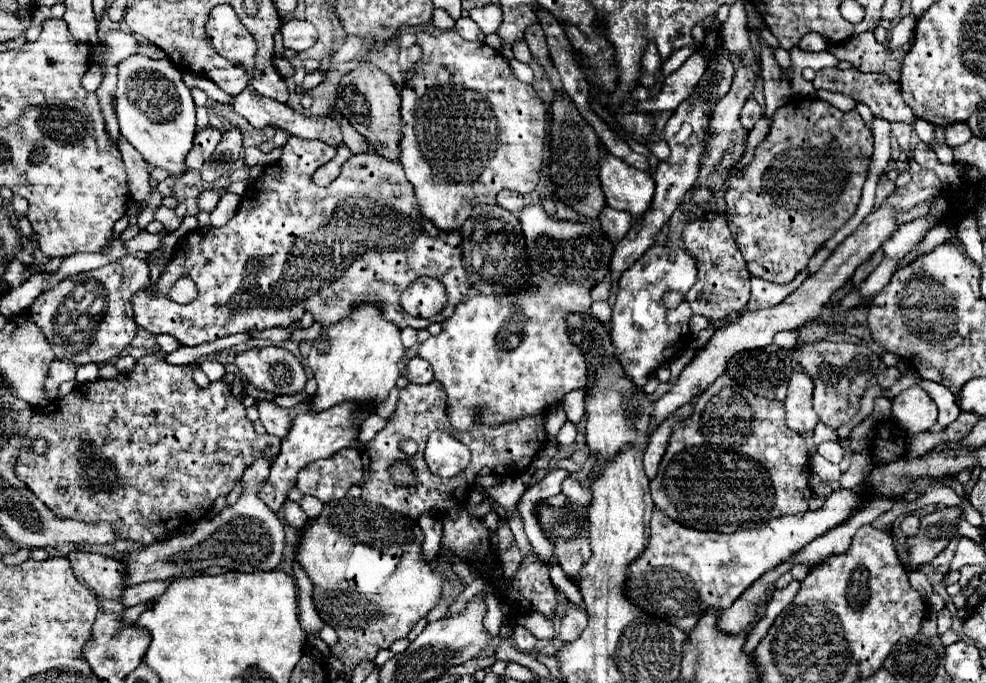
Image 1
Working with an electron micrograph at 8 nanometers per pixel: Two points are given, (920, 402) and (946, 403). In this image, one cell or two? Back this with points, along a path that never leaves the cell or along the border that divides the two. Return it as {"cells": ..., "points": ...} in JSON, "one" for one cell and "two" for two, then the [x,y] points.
{"cells":"two","points":[[918,385],[921,388],[923,388],[924,391],[927,391],[928,395],[931,396],[931,398],[935,401],[935,404],[937,404],[937,423]]}

